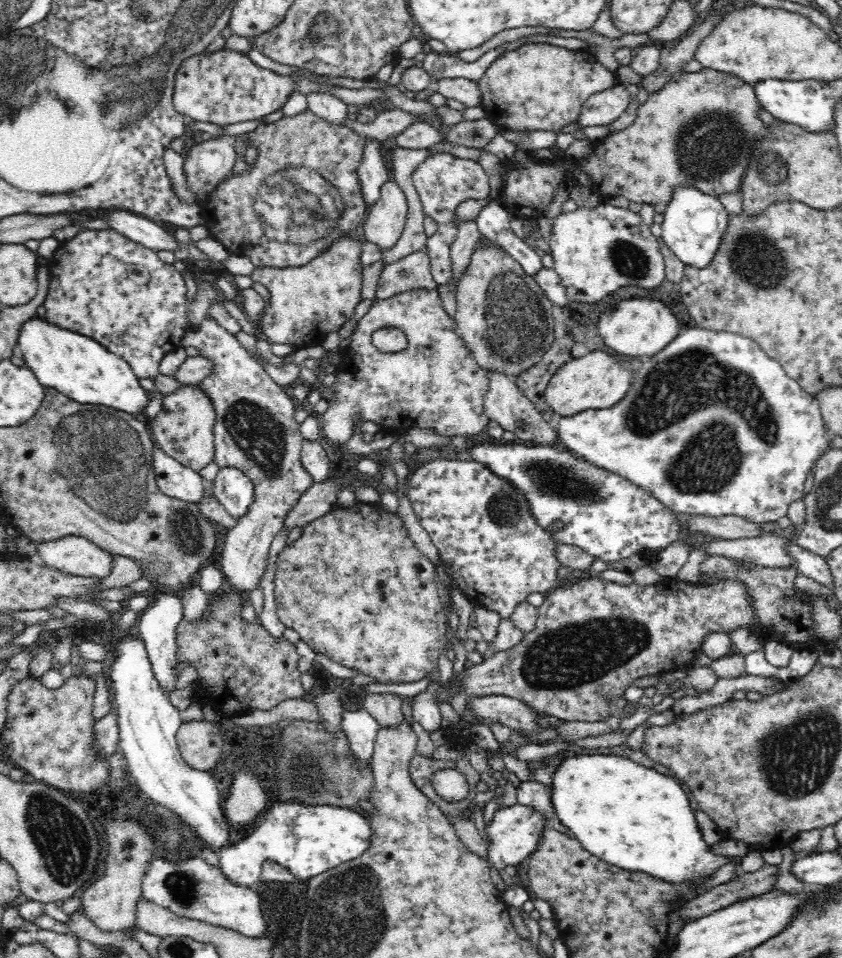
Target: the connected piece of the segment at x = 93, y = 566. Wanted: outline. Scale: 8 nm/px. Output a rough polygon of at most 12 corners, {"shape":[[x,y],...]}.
{"shape":[[70,535],[34,542],[36,561],[66,575],[103,579],[112,554]]}

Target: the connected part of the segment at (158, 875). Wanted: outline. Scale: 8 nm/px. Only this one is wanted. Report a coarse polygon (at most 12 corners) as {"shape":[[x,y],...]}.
{"shape":[[199,856],[152,859],[141,898],[268,936],[260,895]]}

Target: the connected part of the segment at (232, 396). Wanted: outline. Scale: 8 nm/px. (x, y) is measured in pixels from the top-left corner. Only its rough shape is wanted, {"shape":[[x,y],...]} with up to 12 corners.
{"shape":[[210,314],[185,330],[214,365],[214,462],[254,483],[222,565],[249,598],[314,483],[297,402]]}

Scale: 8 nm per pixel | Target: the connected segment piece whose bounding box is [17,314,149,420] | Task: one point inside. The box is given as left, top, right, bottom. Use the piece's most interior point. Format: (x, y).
(75, 365)

